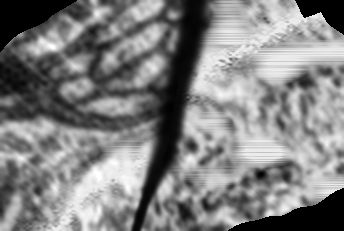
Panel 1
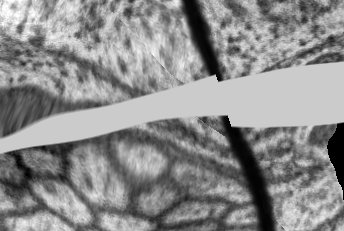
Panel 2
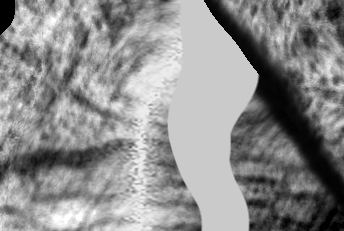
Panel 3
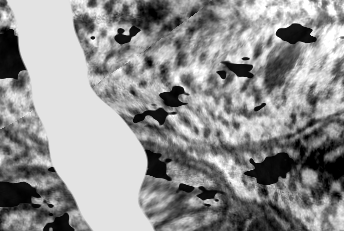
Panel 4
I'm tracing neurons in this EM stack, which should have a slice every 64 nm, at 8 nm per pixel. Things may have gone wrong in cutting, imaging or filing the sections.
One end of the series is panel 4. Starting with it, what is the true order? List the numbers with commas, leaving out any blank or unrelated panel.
4, 1, 3, 2

